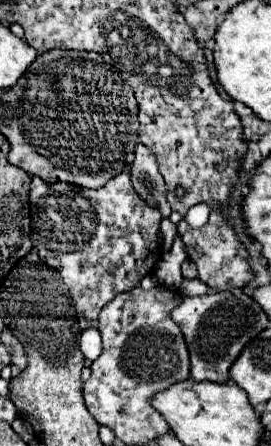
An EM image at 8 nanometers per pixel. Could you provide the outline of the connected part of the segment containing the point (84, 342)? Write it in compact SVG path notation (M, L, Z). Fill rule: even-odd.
M97 329L81 333L81 351L89 361L95 361L101 355L101 335Z

